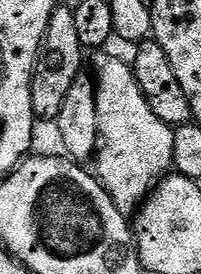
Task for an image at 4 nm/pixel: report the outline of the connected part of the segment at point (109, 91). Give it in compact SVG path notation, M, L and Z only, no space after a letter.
M100 53L96 59L94 82L96 100L98 101L98 129L102 133L102 146L95 156L94 174L101 185L108 190L108 196L118 205L123 215L132 217L145 206L146 200L160 186L165 175L173 170L172 154L174 153L174 130L154 114L154 109L146 105L146 97L142 97L142 89L138 89L138 81L132 72L131 62L123 63L112 55Z

